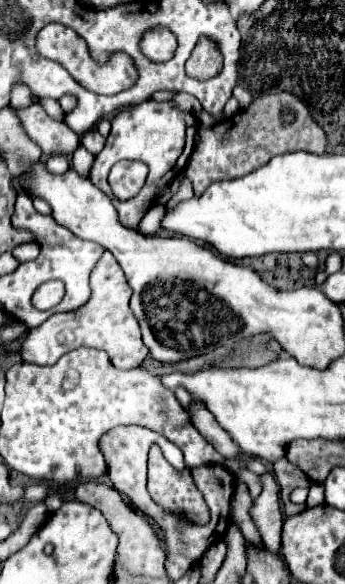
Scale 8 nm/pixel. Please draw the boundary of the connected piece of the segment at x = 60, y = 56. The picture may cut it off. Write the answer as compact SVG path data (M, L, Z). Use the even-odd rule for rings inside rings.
M47 24L37 36L37 52L65 66L73 74L73 52L67 52L67 26Z

